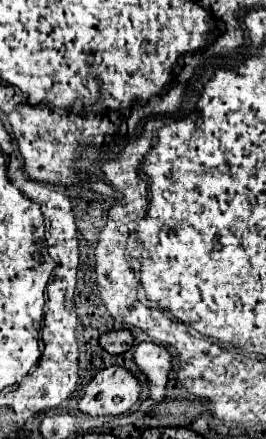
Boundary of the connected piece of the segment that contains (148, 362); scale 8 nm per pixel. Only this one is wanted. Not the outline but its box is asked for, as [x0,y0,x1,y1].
[134,343,172,403]

